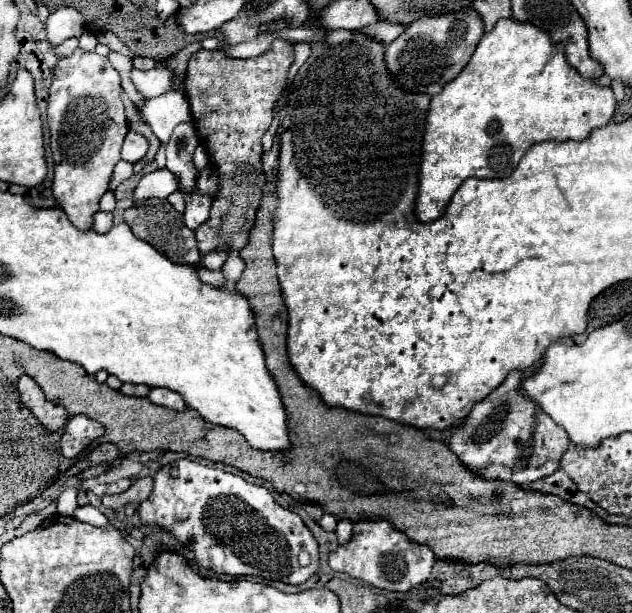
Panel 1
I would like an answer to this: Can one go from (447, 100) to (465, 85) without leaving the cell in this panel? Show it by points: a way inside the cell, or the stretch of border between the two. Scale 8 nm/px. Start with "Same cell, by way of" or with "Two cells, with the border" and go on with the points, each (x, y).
Same cell, by way of (454, 89)

